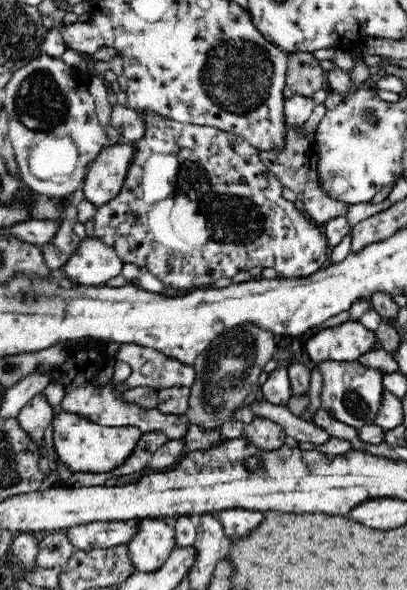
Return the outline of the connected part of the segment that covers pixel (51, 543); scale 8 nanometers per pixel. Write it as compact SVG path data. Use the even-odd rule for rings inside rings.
M53 533L44 536L40 541L40 550L36 556L37 564L42 568L58 569L70 560L76 551L69 538L62 533Z

